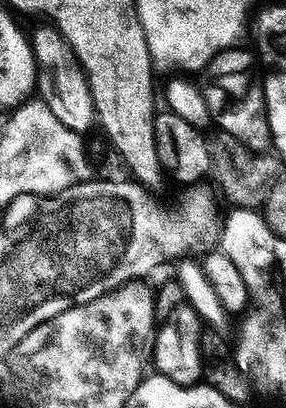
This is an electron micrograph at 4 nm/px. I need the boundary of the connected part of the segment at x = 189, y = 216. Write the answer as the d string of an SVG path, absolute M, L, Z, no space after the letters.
M126 179L126 201L122 201L122 197L114 201L114 205L122 205L122 209L126 209L126 213L118 213L118 217L122 217L122 223L128 223L129 227L126 261L119 265L119 269L134 275L154 270L160 263L160 247L164 251L176 251L180 257L198 257L213 250L221 238L222 218L211 189L202 186L196 183L185 186L174 207L164 207L149 188Z

